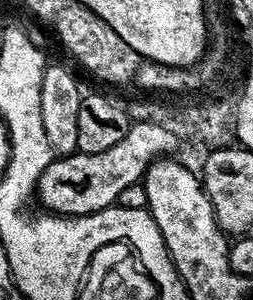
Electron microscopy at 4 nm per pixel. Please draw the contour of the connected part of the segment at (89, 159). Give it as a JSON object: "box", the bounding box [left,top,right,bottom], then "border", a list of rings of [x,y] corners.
{"box":[36,121,180,216],"border":[[[150,121],[131,123],[128,134],[111,146],[108,150],[100,150],[100,154],[84,154],[76,151],[73,155],[59,155],[51,159],[47,168],[42,170],[36,189],[36,200],[43,204],[47,213],[56,216],[90,216],[93,212],[102,212],[108,207],[117,205],[121,192],[128,190],[128,186],[139,183],[145,177],[150,165],[155,160],[169,157],[174,147],[179,146],[180,140],[163,126],[154,125]]]}

